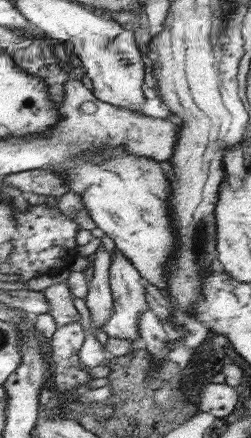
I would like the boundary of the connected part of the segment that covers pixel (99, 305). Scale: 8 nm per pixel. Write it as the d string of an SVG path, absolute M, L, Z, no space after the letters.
M98 245L94 251L91 272L87 276L88 291L82 300L89 314L85 325L91 332L95 327L103 326L112 311L112 296L108 285L109 265L110 255L103 245Z

